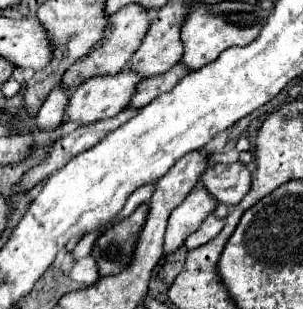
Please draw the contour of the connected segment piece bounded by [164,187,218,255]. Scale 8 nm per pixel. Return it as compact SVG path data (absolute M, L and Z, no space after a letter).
M204 187L192 189L182 201L182 205L178 205L170 215L164 241L164 255L176 251L186 241L186 237L192 235L202 225L202 221L216 211L216 207L218 201Z

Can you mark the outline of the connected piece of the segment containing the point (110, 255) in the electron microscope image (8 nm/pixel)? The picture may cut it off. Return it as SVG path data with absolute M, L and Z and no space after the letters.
M140 205L128 219L114 223L98 237L98 241L94 243L92 255L96 257L102 277L118 275L130 265L134 257L138 233L146 223L148 209L150 209L148 205Z

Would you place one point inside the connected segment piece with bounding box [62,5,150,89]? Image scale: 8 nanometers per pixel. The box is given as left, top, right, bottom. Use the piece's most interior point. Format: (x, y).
(127, 28)

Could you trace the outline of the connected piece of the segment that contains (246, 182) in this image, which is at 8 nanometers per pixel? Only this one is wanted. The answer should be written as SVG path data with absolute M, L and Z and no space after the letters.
M240 161L218 163L202 173L202 183L220 203L238 205L250 191L252 173Z

